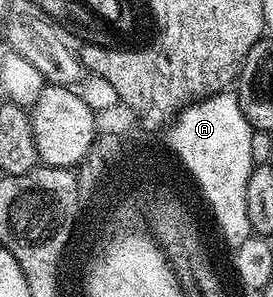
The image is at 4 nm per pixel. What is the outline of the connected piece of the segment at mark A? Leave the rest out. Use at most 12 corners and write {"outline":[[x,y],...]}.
{"outline":[[232,91],[186,104],[169,148],[230,246],[254,235],[255,131]]}

